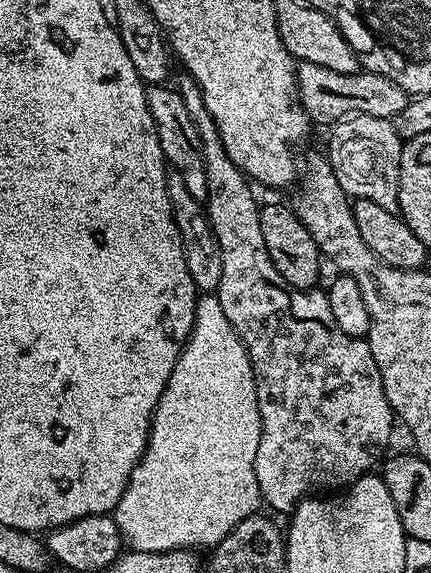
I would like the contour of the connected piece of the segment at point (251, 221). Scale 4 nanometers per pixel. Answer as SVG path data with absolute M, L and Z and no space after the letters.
M179 76L176 81L178 93L184 98L184 106L188 106L188 114L192 114L192 122L196 122L204 150L204 174L208 174L208 194L204 207L218 243L222 267L216 295L220 306L224 306L224 318L232 322L236 334L244 342L254 371L256 398L262 419L260 446L256 446L254 467L262 495L261 503L290 514L299 502L311 494L345 489L367 475L373 469L370 467L383 459L382 451L390 444L396 417L384 394L384 382L380 378L376 358L372 358L369 343L365 339L344 334L344 330L336 326L325 291L294 288L284 282L280 270L276 270L272 258L268 258L268 246L264 246L264 234L260 230L260 200L254 197L255 189L236 162L228 158L216 130L216 122L204 106L200 86L190 76Z

